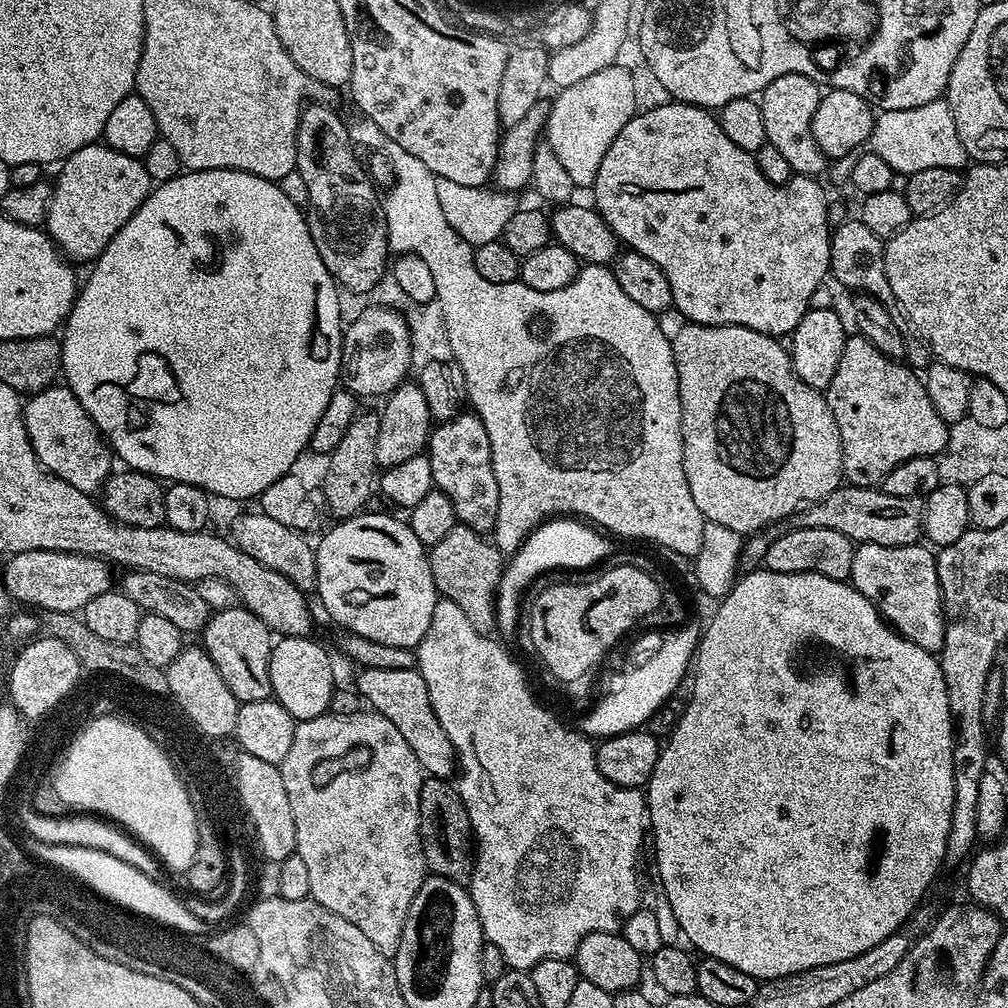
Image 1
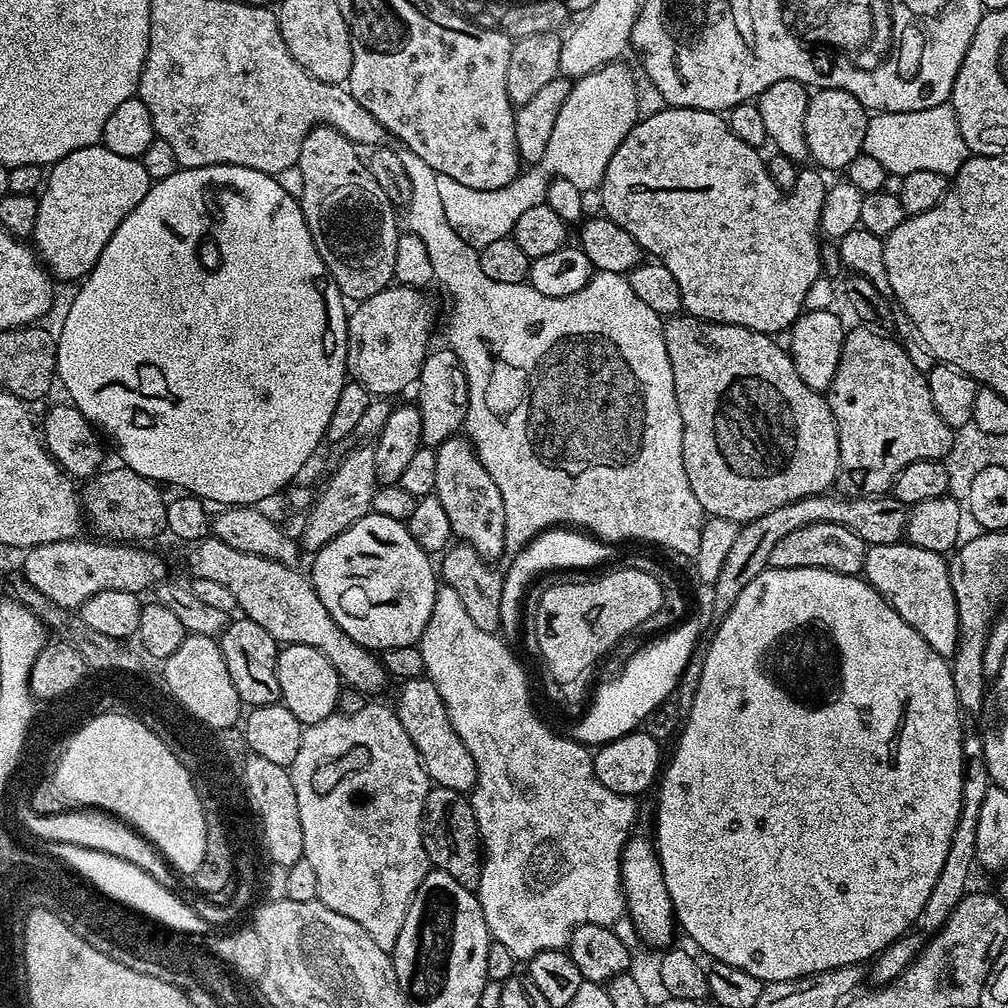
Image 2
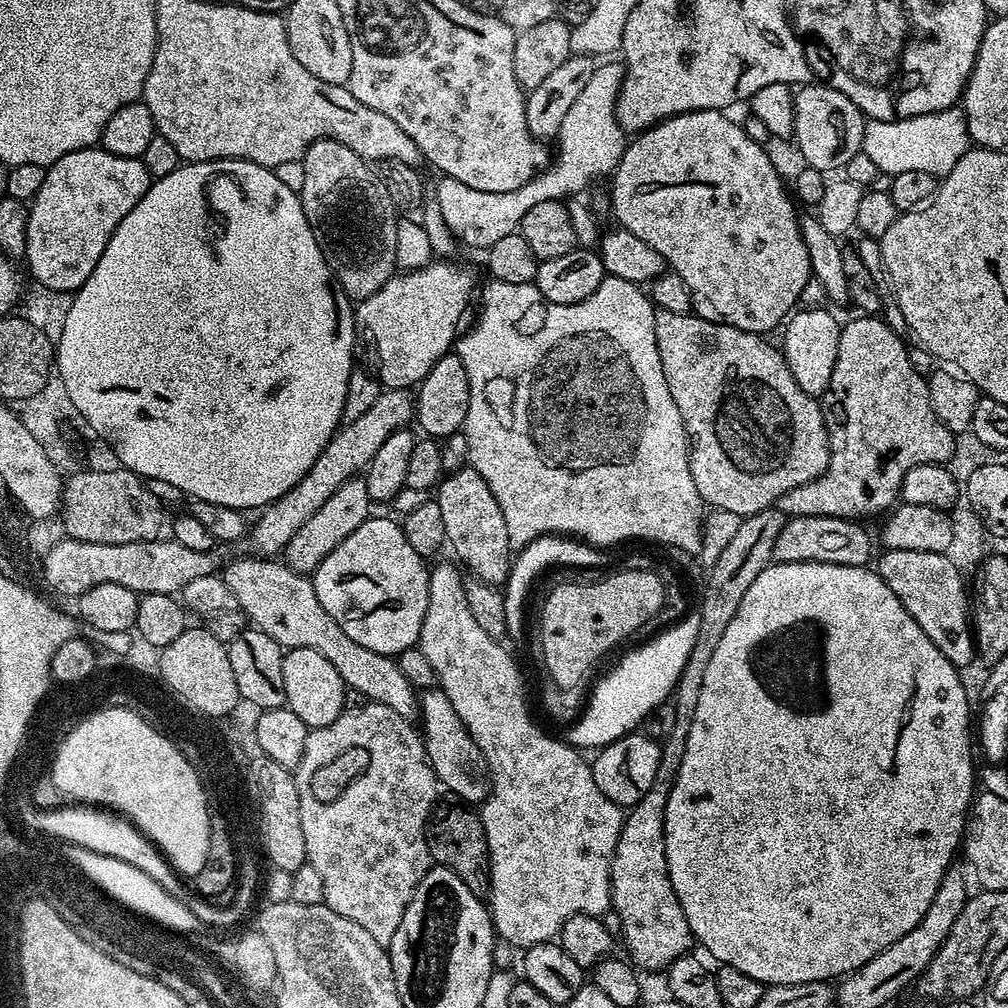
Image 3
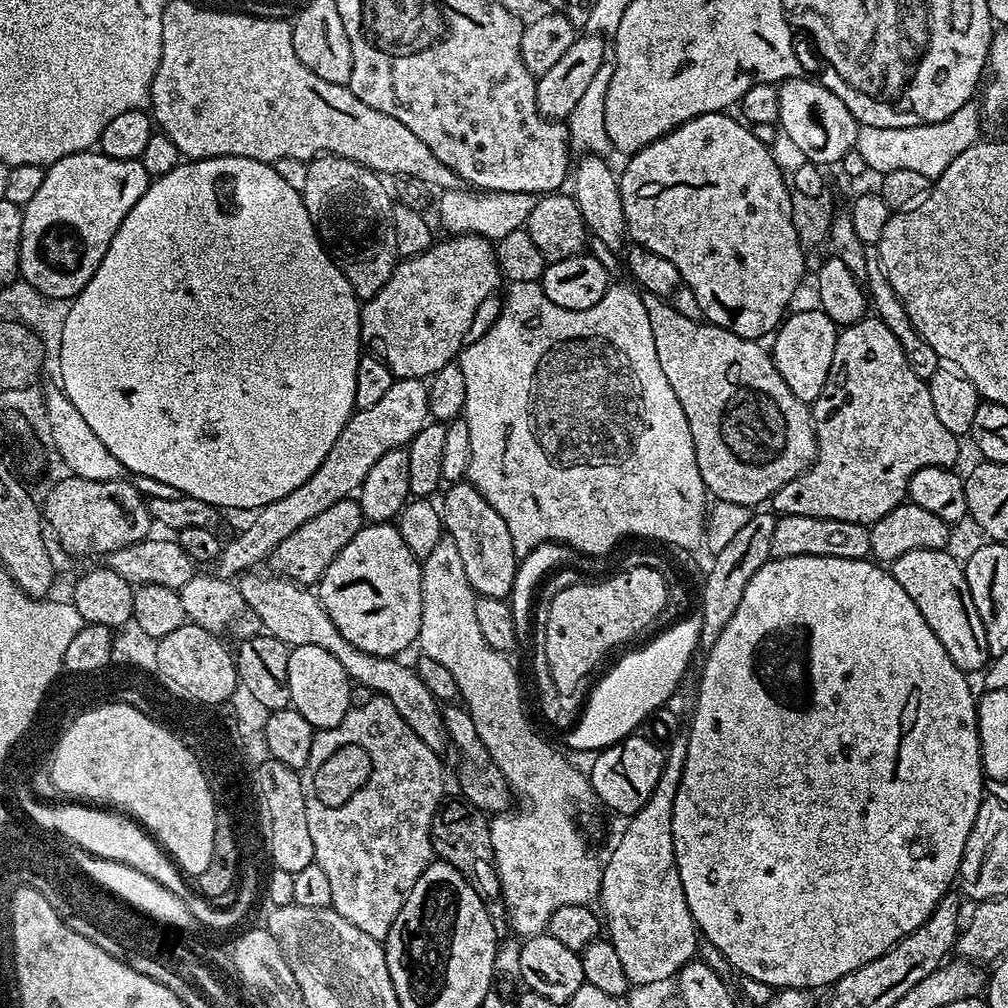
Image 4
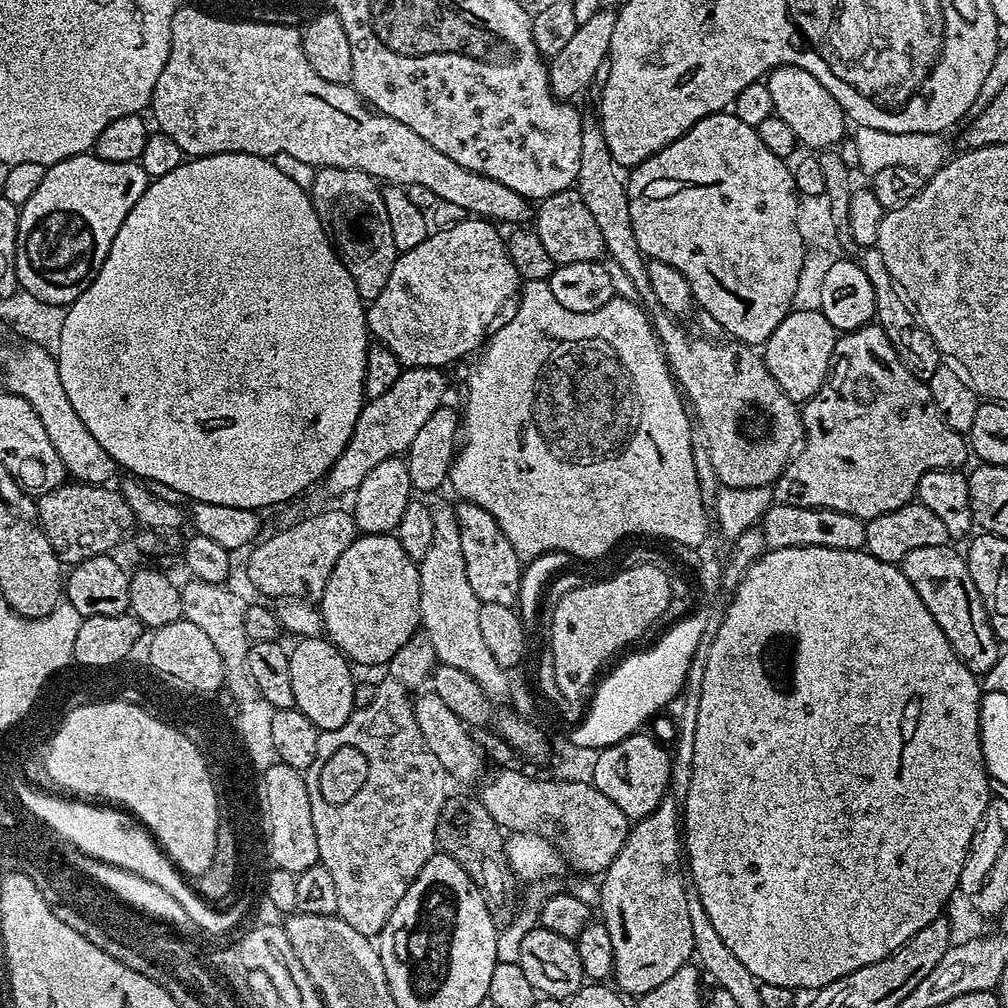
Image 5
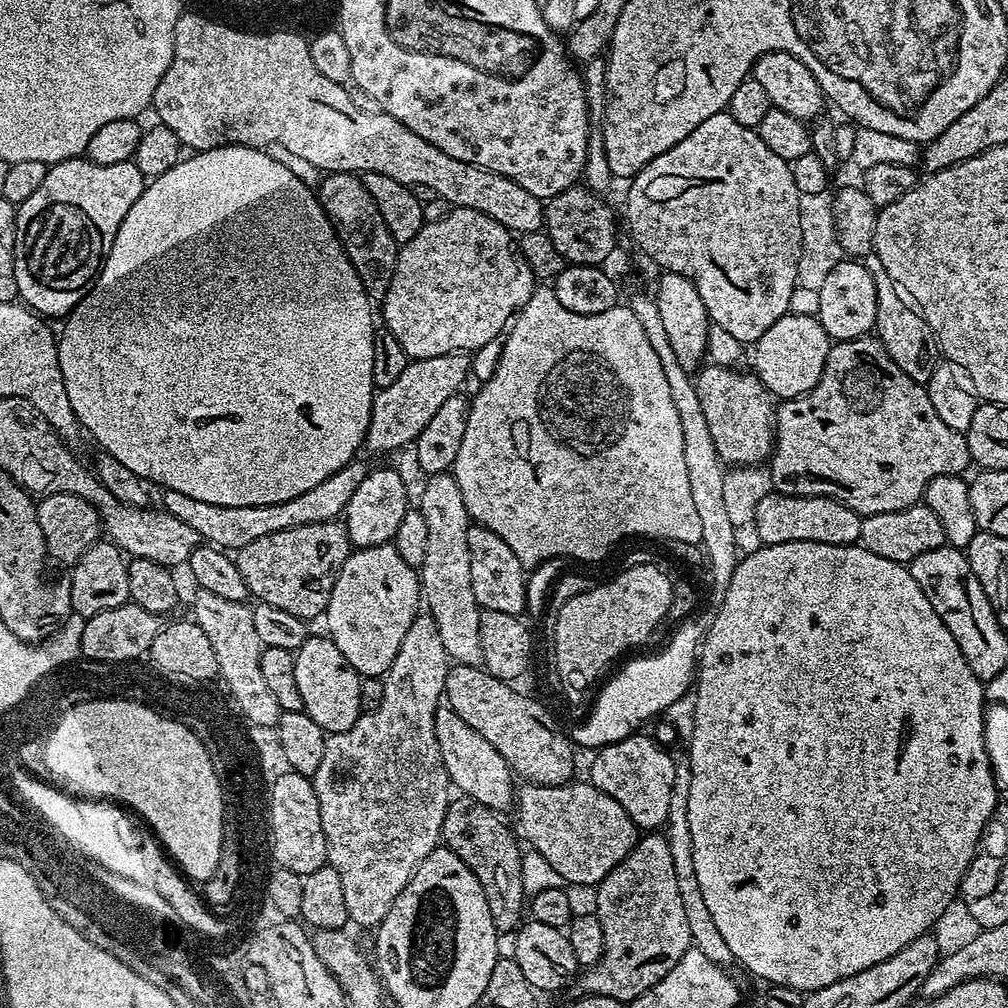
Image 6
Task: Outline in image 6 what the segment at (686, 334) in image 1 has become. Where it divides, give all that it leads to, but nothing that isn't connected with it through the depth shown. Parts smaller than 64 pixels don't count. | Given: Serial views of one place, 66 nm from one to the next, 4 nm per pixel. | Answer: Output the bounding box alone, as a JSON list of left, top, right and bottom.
[694,363,776,466]

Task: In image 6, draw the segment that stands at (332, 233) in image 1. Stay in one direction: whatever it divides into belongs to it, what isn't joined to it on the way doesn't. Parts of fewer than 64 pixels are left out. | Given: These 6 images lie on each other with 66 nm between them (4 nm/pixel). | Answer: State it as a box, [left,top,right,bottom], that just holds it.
[318,172,398,301]

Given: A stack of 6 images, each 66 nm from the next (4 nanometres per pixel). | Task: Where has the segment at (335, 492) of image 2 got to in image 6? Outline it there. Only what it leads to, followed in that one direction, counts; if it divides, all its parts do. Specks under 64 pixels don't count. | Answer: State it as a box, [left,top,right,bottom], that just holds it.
[234,520,353,622]

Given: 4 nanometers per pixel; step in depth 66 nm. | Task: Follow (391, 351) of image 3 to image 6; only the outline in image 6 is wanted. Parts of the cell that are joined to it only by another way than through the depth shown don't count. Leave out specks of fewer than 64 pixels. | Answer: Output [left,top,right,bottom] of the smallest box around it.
[382,208,537,361]

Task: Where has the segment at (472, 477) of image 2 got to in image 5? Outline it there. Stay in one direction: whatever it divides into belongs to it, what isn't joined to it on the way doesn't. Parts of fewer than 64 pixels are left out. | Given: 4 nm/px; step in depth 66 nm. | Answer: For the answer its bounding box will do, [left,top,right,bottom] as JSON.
[454,502,522,608]

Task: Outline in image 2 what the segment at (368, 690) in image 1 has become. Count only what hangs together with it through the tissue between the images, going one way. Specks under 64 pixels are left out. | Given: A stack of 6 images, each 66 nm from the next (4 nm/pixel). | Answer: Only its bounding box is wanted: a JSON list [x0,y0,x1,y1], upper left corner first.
[394,676,476,794]

